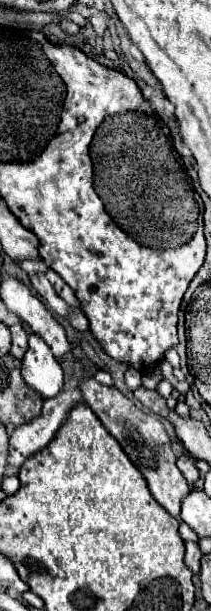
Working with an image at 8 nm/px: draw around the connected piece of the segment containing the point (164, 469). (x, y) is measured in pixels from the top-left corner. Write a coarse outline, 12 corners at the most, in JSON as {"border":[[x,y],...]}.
{"border":[[80,381],[118,439],[172,517],[190,493],[162,423],[116,387]]}

